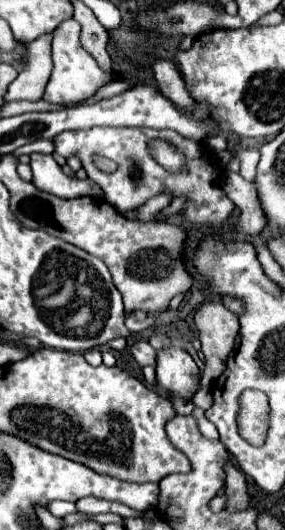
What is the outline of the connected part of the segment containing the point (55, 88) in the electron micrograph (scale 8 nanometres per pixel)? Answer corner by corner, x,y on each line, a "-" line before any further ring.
69,18
57,26
53,32
53,48
51,48
51,60
53,60
53,70
49,76
49,82
45,86
43,100
51,104
79,104
87,98
91,98
99,88
109,84
111,80
117,78
117,72
105,72
97,66
95,58
83,48
81,44
81,26
77,20

